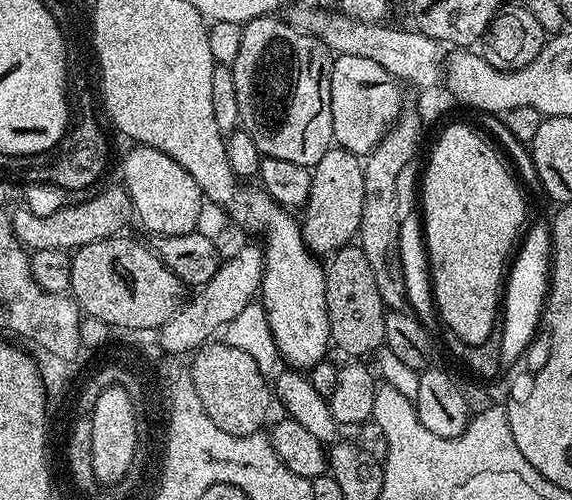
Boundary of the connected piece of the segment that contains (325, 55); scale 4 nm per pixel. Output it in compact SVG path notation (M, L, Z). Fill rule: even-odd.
M278 17L254 19L242 29L240 53L236 53L236 61L232 64L236 77L236 101L240 101L240 127L248 132L252 141L256 141L265 158L280 157L280 161L292 161L313 169L334 143L330 104L332 52L322 40L297 31L289 22L282 20L281 23L274 18Z

